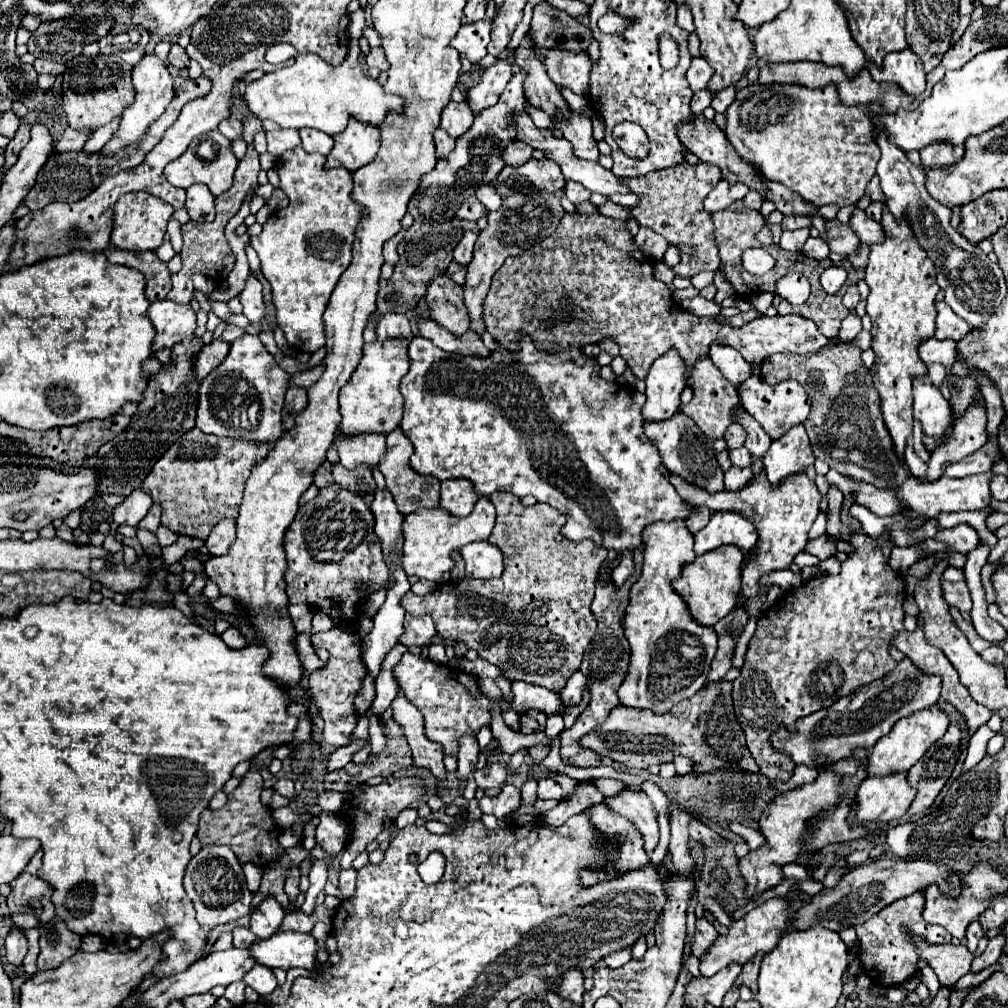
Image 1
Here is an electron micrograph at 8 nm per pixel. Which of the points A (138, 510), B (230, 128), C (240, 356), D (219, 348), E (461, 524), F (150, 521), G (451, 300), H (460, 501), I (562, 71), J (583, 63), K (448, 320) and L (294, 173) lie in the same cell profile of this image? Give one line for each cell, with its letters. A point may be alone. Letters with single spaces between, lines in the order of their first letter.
A
B
C
D
E
F
G K
H
I J
L

